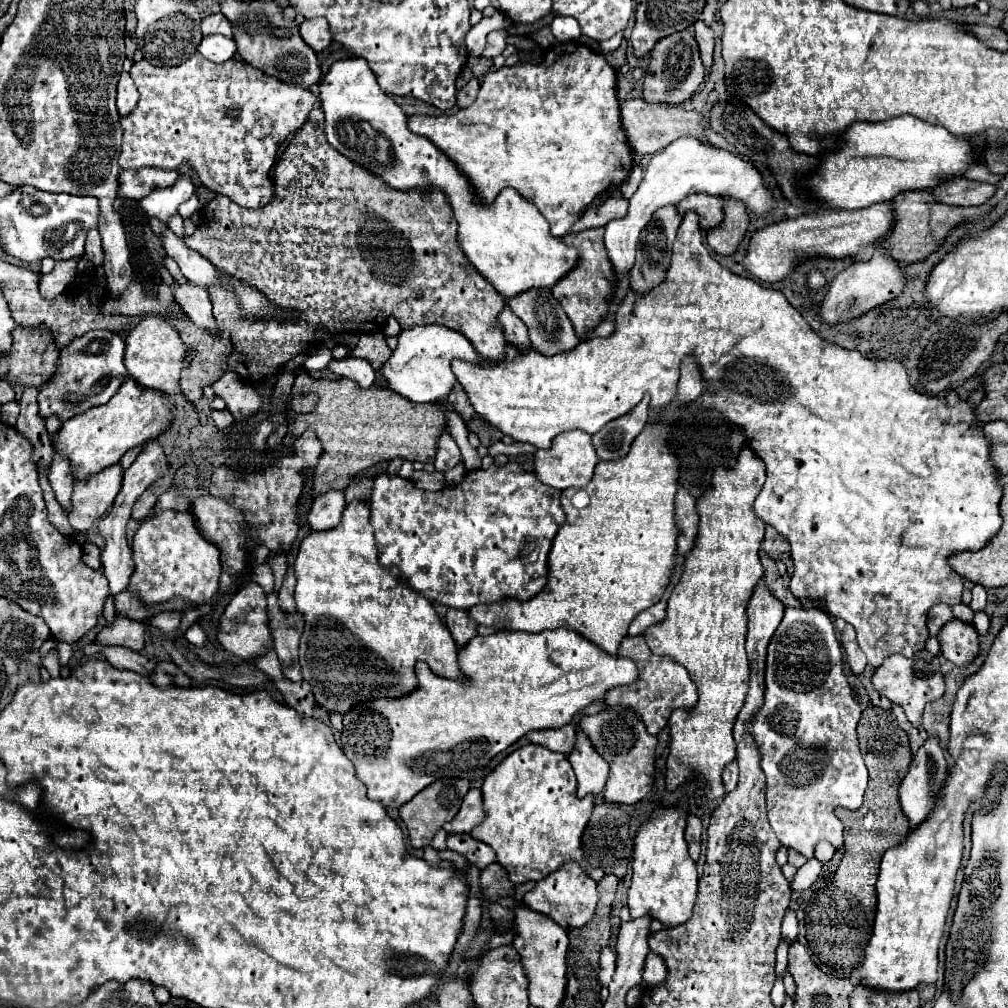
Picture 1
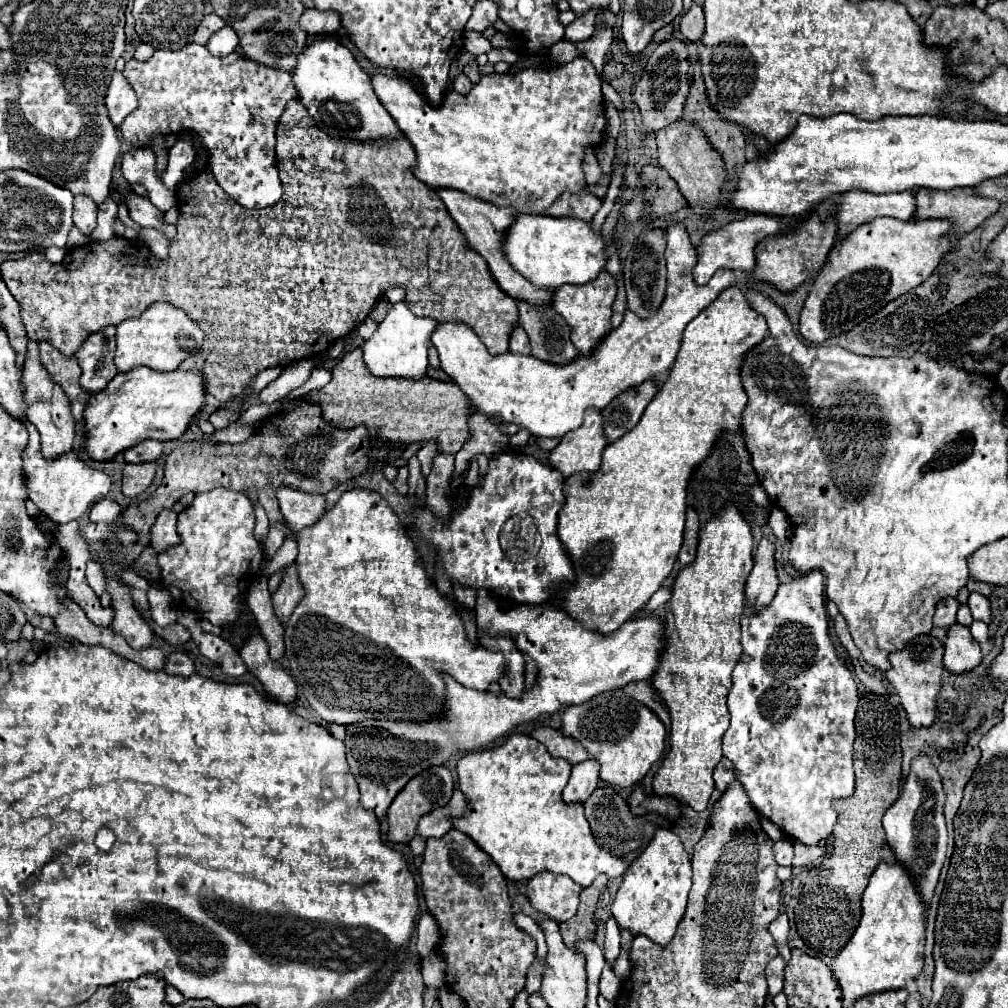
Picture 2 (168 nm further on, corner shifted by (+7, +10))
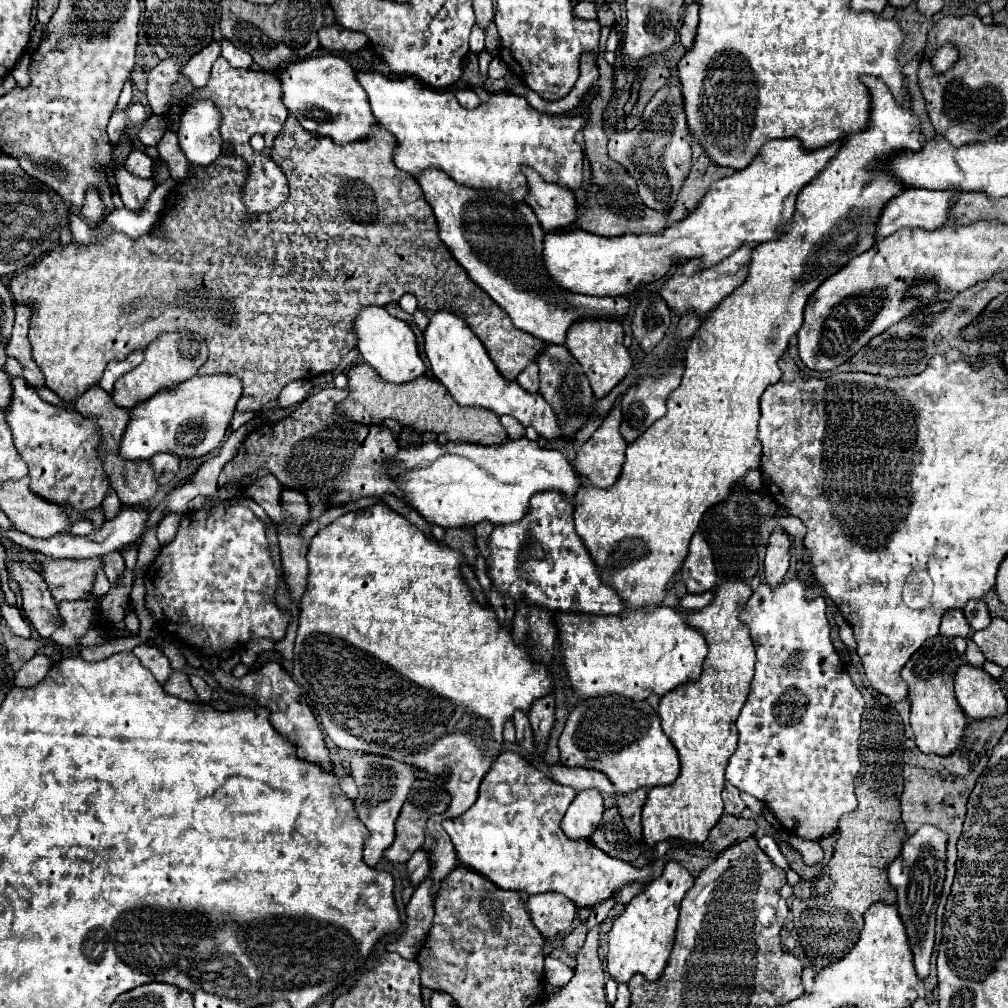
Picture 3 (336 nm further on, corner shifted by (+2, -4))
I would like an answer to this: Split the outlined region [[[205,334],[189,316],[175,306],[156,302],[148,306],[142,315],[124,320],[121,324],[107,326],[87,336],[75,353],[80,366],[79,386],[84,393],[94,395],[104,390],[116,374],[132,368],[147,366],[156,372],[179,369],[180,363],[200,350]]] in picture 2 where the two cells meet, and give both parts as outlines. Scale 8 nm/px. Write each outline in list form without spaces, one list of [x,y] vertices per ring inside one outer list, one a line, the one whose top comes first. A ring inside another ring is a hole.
[[[156,302],[148,306],[142,315],[117,324],[115,338],[114,362],[119,373],[139,366],[168,372],[179,369],[182,361],[200,350],[205,334],[182,310],[171,304]]]
[[[107,326],[87,336],[76,350],[75,358],[81,370],[79,386],[84,393],[97,394],[119,374],[114,362],[115,337],[116,327]]]

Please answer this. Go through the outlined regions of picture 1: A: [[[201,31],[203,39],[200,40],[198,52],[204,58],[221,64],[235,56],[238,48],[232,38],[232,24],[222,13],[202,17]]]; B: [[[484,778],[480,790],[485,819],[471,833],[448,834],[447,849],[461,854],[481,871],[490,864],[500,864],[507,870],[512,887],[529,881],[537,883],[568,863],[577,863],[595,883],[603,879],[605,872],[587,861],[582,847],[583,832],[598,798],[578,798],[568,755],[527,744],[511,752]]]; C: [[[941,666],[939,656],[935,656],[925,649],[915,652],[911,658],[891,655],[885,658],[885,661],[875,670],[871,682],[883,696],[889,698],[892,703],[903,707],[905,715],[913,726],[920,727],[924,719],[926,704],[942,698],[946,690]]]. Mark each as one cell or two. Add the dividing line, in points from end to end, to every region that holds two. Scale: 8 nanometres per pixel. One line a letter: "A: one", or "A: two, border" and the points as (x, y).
A: two, border (203, 37), (212, 33), (221, 33), (231, 37)
B: two, border (469, 834), (486, 843), (494, 851), (496, 862)
C: one

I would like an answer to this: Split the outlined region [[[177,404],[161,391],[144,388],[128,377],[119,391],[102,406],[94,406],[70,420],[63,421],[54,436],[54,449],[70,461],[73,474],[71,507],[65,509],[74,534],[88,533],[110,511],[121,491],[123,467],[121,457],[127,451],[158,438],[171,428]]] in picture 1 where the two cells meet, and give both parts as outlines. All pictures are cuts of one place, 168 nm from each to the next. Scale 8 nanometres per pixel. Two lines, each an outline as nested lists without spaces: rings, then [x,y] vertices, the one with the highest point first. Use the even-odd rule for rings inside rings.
[[[128,377],[109,402],[63,421],[54,436],[55,452],[68,458],[73,477],[86,480],[111,465],[120,464],[121,457],[131,448],[158,440],[171,428],[176,405],[168,395],[144,388],[134,378]]]
[[[114,464],[86,480],[74,477],[71,507],[64,510],[74,534],[86,535],[110,511],[121,491],[123,472],[120,464]]]

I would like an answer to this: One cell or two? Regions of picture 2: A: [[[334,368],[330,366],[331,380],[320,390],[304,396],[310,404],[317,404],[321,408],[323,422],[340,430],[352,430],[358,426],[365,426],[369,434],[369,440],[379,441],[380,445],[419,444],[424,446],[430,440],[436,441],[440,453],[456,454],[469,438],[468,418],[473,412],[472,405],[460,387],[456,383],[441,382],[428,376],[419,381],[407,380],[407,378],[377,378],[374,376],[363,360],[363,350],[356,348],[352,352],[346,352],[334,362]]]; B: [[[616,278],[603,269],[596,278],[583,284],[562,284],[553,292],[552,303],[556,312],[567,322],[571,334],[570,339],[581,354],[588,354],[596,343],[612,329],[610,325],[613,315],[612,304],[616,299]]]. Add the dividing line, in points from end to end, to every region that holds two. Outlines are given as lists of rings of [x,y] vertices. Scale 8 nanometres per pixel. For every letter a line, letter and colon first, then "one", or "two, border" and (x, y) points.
A: one
B: one

